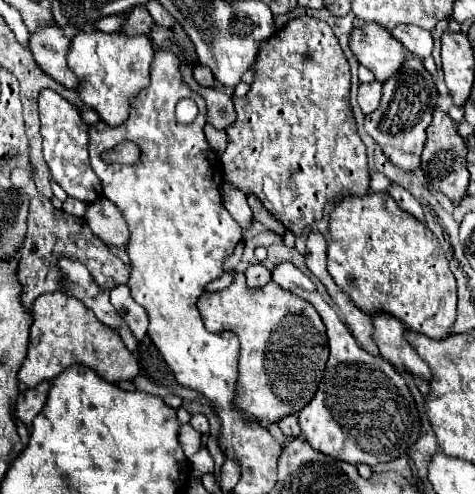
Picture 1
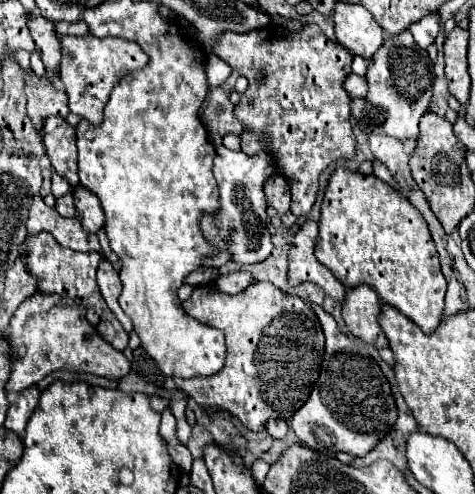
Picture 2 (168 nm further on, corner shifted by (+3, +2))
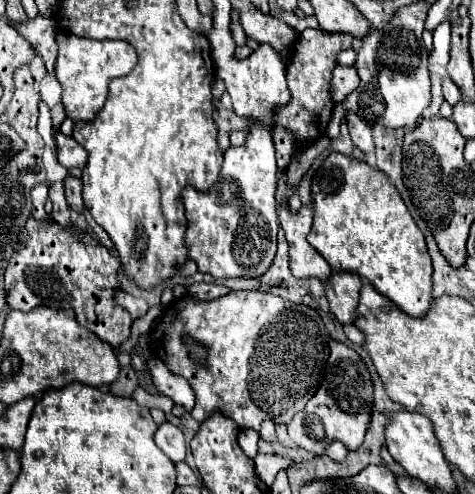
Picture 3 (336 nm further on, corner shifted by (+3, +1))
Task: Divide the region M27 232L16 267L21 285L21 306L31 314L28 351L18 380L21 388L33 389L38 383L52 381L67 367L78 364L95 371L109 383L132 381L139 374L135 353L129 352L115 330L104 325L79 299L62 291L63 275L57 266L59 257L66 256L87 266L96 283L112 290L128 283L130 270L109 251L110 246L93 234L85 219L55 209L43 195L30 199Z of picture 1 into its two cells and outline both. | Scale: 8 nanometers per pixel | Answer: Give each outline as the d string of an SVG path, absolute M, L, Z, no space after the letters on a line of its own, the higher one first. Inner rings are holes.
M37 195L30 199L27 225L21 255L16 262L17 279L21 285L21 306L25 309L30 309L40 295L62 290L63 275L57 266L61 256L76 259L87 266L95 282L103 289L112 290L128 283L129 267L109 251L110 246L93 234L85 219L65 214L62 209L55 209L47 197Z
M64 291L44 293L28 309L32 323L28 351L18 380L21 388L33 389L38 383L52 381L67 367L78 364L95 371L109 383L132 381L139 374L139 362L135 353L129 352L115 330L104 325L79 299Z

